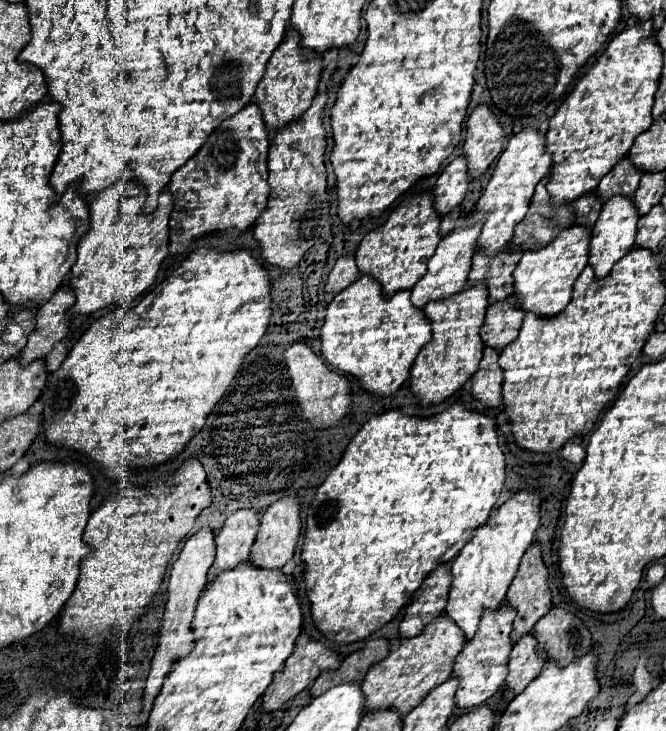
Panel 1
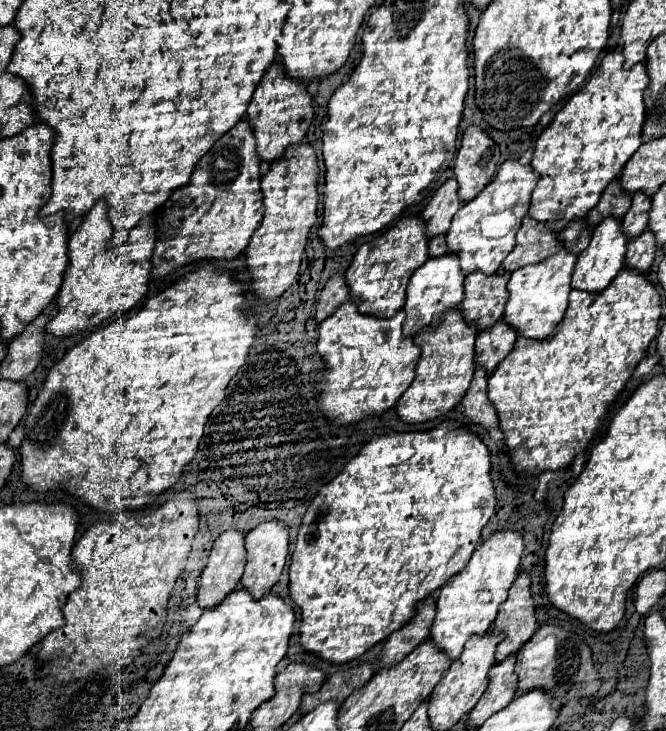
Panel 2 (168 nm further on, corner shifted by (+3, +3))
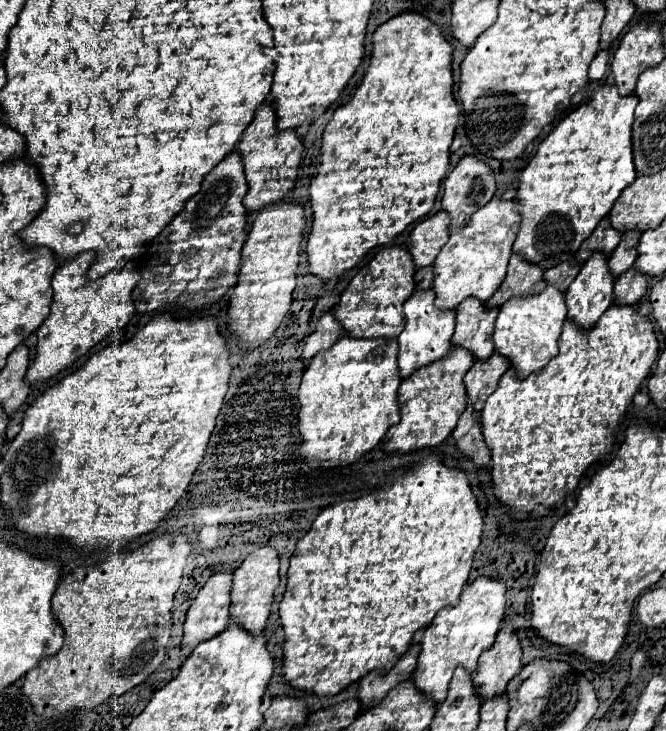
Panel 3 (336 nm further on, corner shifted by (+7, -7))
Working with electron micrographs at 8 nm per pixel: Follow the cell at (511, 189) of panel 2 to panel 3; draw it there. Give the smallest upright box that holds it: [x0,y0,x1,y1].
[434,200,520,310]

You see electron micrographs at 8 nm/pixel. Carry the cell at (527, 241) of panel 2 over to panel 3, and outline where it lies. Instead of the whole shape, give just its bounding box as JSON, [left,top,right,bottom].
[486,254,546,308]

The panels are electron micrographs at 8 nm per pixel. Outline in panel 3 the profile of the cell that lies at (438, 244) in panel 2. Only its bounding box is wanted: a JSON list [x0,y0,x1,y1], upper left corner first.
[416,266,432,290]

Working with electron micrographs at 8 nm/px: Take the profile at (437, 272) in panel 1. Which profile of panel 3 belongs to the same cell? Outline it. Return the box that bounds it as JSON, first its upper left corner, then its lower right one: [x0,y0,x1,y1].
[398,288,456,378]

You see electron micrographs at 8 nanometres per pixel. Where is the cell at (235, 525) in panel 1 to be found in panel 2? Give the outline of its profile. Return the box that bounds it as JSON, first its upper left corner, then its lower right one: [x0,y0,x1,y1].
[198,530,246,608]

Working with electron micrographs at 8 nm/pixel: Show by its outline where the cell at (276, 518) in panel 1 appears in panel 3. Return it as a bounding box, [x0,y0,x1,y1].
[230,546,278,636]

